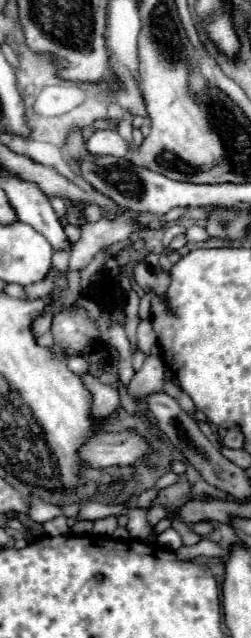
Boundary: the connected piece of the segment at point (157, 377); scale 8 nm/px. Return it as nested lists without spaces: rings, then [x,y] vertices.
[[[146,356],[144,368],[140,368],[130,384],[126,386],[128,394],[136,400],[154,392],[164,391],[164,364],[160,356]]]

